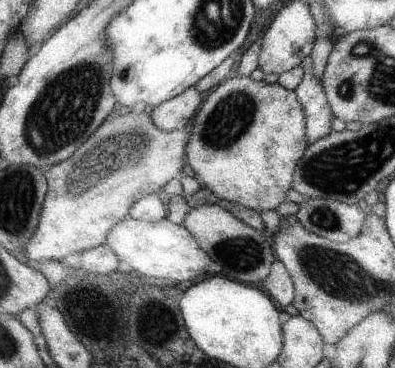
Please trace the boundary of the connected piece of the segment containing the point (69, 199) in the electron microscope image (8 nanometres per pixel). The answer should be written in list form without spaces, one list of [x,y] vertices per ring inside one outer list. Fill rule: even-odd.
[[[114,111],[73,155],[46,172],[49,190],[41,209],[37,230],[29,244],[25,244],[23,254],[35,263],[39,260],[63,260],[71,254],[104,244],[109,230],[121,218],[128,216],[137,200],[154,192],[162,192],[161,189],[169,184],[169,180],[181,176],[185,168],[189,168],[187,148],[189,140],[193,138],[192,132],[192,125],[172,131],[161,130],[153,124],[150,114],[145,111],[125,115],[115,114]]]

